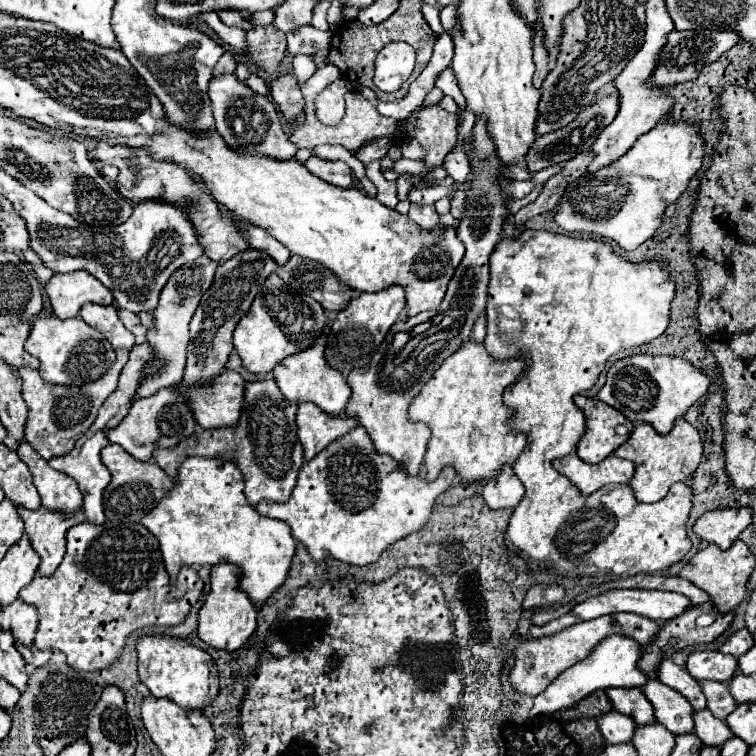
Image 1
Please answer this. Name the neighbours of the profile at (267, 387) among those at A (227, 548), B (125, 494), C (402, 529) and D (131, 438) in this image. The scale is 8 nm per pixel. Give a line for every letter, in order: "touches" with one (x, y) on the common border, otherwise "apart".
A: touches (223, 459)
B: touches (163, 470)
C: touches (291, 492)
D: touches (172, 446)

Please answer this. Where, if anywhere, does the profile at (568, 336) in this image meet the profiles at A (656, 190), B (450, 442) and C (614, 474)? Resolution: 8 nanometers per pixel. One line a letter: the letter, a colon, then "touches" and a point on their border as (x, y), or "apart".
A: touches (602, 239)
B: touches (506, 391)
C: touches (565, 476)

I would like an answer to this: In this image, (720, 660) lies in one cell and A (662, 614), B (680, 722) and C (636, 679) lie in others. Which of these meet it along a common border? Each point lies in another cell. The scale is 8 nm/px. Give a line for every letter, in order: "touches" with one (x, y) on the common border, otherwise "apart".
A: apart
B: apart
C: apart

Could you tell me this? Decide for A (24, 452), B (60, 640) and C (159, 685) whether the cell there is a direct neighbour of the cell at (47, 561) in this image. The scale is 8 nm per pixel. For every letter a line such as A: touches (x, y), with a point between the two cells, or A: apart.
A: touches (58, 511)
B: touches (64, 553)
C: apart

